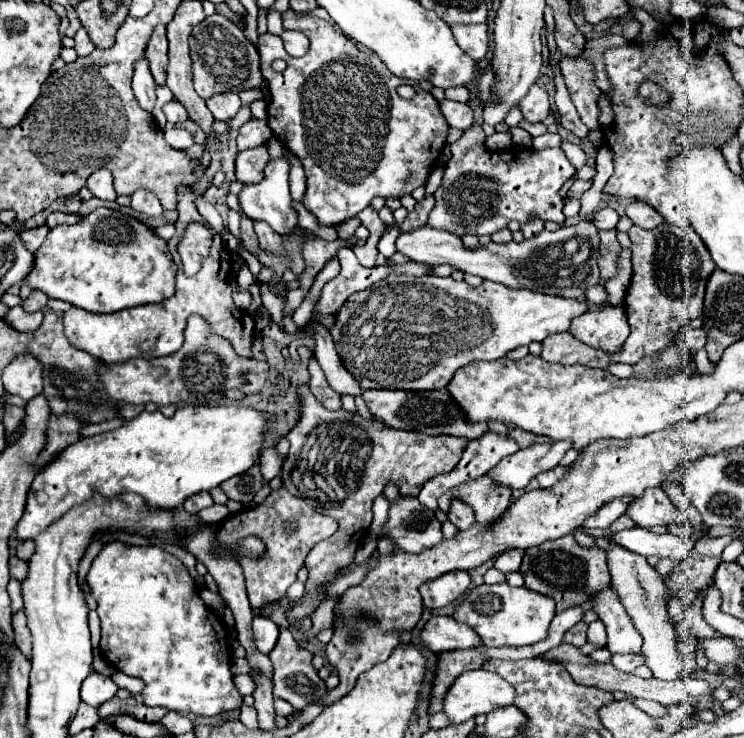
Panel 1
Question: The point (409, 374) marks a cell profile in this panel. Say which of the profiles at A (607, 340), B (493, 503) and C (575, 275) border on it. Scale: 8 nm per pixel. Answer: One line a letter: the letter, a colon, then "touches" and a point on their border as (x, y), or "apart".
A: touches (577, 315)
B: apart
C: touches (532, 291)

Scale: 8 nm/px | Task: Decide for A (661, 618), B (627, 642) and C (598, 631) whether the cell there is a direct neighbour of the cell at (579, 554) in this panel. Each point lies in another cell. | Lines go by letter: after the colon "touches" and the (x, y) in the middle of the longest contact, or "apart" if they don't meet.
A: touches (607, 566)
B: touches (599, 590)
C: apart

